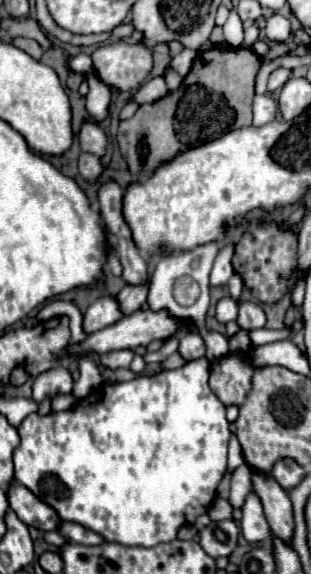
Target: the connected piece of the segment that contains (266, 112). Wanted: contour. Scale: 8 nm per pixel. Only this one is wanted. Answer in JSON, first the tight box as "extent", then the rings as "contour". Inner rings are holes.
{"extent":[254,95,276,127],"contour":[[[256,95],[254,97],[254,127],[262,127],[270,123],[276,115],[276,101],[268,95]]]}

